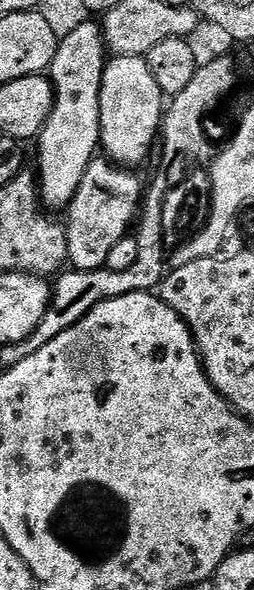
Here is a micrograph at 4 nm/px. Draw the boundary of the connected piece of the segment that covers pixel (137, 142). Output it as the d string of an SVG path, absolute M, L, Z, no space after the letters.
M112 56L104 65L102 74L102 94L100 95L100 143L107 159L121 166L136 166L148 156L152 143L157 143L164 123L166 97L154 82L154 74L150 74L147 59L142 56Z

